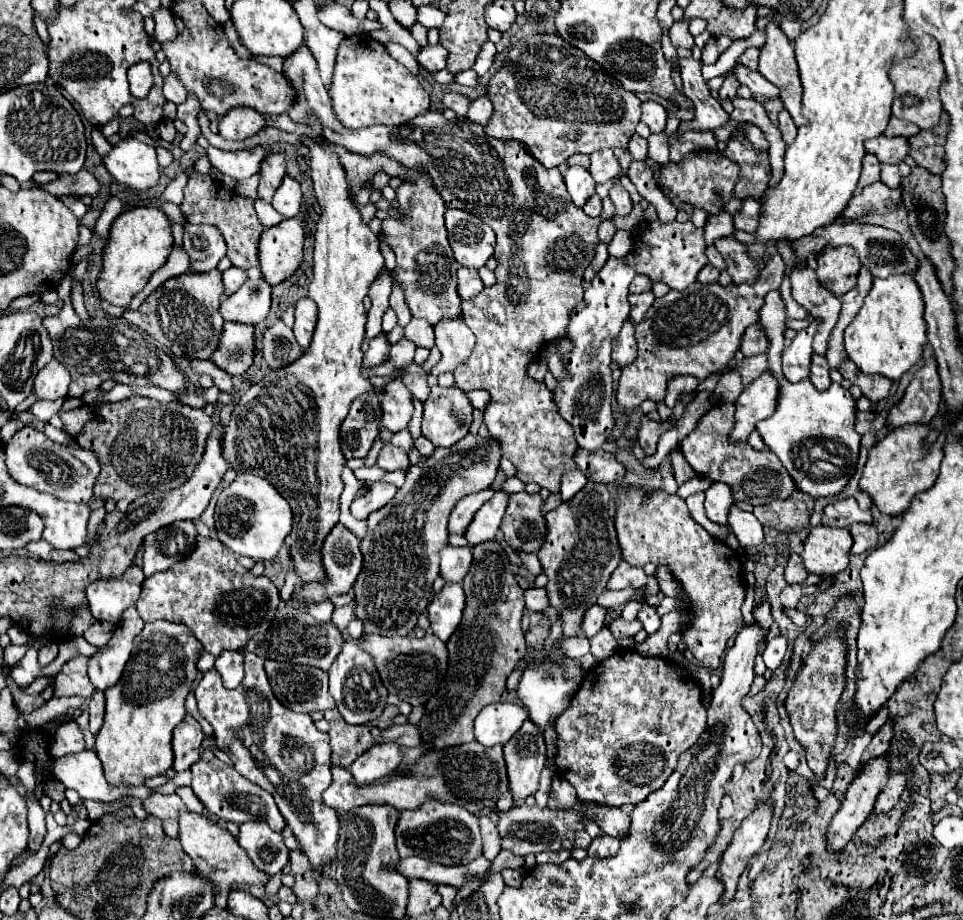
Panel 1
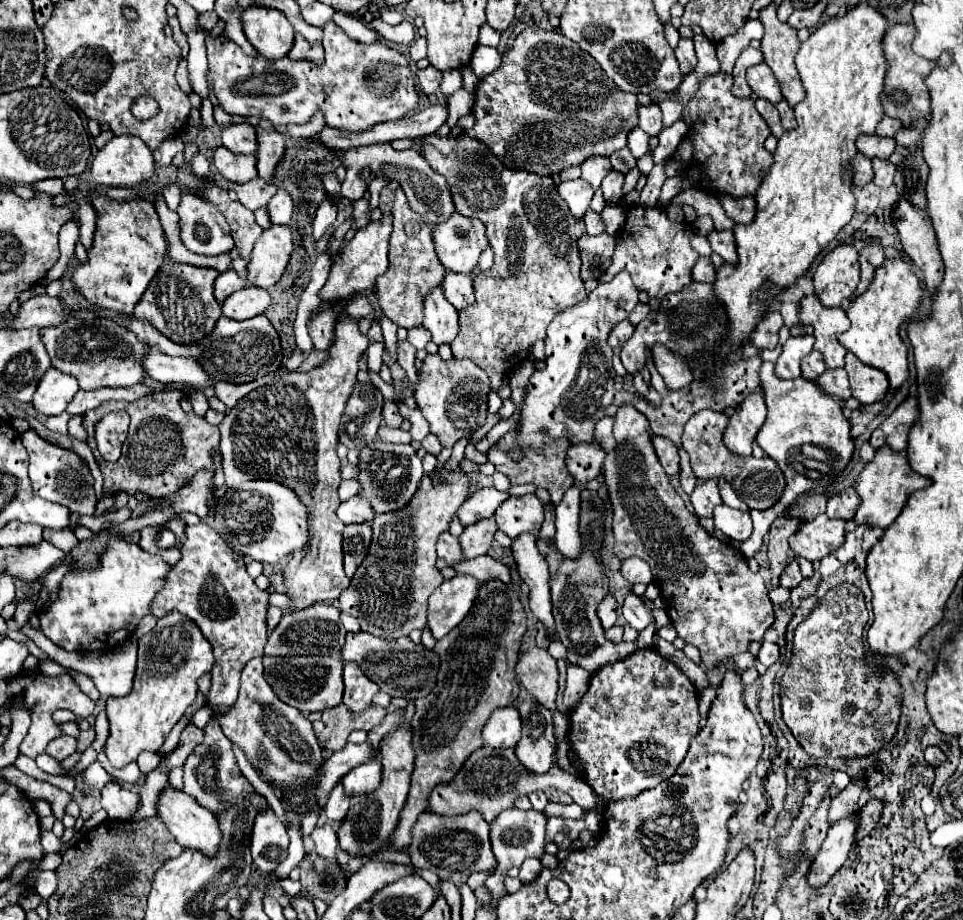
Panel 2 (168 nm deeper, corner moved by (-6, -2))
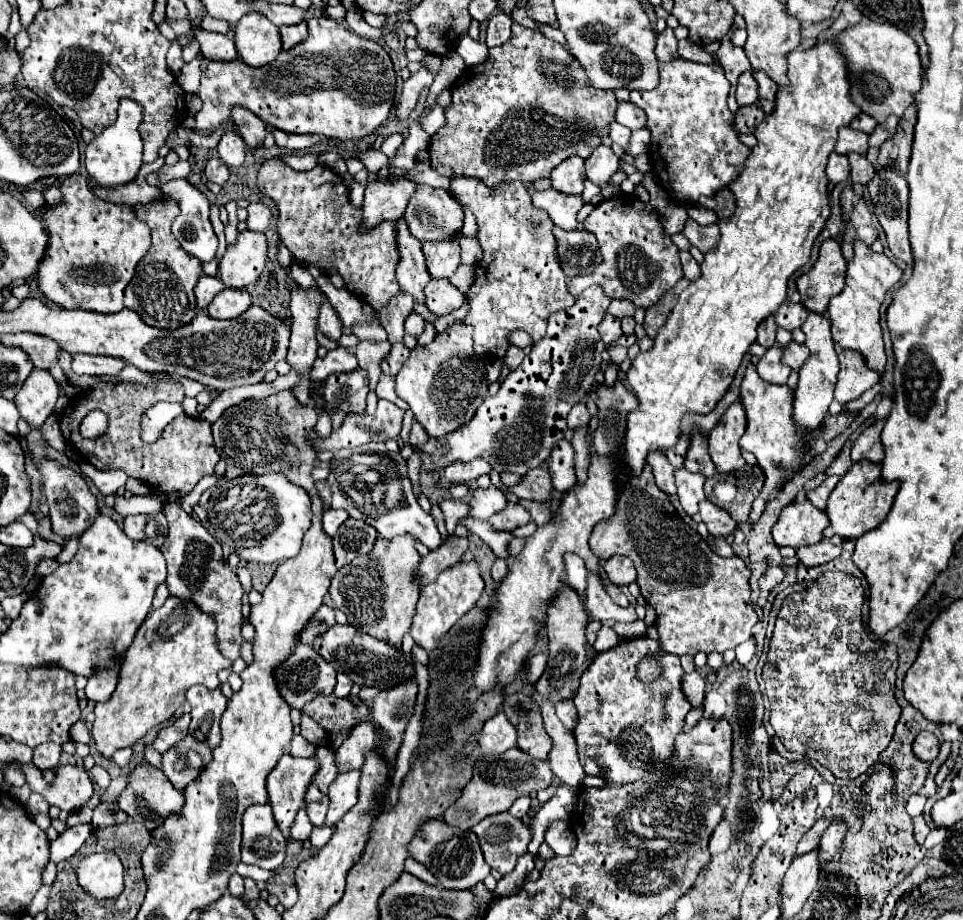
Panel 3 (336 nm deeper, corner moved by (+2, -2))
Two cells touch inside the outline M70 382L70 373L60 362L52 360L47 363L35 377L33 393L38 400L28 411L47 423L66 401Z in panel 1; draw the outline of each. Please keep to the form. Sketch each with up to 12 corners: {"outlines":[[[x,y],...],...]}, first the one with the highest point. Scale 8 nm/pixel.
{"outlines":[[[56,360],[35,377],[37,401],[67,398],[71,382]],[[66,399],[36,401],[28,411],[47,423]]]}

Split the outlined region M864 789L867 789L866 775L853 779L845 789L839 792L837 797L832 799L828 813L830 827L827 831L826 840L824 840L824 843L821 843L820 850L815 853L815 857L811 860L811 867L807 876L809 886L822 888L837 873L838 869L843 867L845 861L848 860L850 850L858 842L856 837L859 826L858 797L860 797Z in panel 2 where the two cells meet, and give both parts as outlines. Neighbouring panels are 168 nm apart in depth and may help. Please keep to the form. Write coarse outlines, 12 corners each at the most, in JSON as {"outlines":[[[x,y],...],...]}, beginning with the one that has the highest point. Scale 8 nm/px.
{"outlines":[[[866,775],[853,779],[832,799],[828,822],[859,812]],[[859,812],[833,821],[807,881],[822,888],[855,846]]]}

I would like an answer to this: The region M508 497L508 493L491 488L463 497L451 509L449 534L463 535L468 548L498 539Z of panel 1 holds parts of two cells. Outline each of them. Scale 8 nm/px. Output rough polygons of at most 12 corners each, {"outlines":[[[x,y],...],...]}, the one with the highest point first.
{"outlines":[[[483,489],[460,499],[448,518],[449,534],[464,535],[474,514],[494,495]],[[496,490],[474,514],[467,547],[498,539],[509,494]]]}

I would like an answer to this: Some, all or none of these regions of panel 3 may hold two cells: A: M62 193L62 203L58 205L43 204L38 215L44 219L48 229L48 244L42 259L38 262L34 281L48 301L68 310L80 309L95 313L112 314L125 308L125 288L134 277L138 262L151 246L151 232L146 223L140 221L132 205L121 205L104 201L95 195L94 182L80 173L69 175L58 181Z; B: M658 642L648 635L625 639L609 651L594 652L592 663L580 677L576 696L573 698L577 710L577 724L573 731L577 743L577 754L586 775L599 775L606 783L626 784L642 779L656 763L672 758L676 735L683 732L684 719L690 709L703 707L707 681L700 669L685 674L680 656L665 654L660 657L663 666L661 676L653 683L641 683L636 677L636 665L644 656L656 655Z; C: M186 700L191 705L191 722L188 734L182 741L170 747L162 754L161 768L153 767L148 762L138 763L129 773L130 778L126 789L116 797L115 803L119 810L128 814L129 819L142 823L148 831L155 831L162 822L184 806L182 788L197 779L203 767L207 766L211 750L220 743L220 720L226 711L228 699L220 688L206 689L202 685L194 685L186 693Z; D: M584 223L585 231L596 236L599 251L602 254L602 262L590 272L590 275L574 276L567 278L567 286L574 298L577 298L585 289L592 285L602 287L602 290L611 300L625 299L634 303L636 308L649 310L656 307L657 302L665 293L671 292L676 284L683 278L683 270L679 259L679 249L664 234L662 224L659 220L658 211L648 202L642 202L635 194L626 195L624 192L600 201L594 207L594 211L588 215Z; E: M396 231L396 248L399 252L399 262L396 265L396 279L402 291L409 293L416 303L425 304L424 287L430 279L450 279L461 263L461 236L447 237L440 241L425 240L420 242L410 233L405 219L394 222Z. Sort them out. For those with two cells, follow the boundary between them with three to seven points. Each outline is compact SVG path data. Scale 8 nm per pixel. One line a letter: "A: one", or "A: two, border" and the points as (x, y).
A: one
B: two, border (684, 673), (681, 678), (681, 689), (693, 707)
C: two, border (161, 767), (164, 776), (181, 790)
D: one
E: two, border (423, 242), (421, 250), (430, 278)

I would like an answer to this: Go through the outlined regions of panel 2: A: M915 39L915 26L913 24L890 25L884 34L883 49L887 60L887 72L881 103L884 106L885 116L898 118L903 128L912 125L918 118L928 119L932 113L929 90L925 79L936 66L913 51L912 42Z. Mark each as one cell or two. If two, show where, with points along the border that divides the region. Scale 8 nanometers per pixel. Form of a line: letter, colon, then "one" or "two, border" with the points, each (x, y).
A: one

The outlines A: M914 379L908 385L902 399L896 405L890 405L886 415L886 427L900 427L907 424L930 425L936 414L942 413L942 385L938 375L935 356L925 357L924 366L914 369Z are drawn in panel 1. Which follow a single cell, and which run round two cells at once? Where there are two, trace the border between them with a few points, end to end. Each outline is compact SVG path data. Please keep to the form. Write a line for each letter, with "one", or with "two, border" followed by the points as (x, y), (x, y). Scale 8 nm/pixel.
A: one

